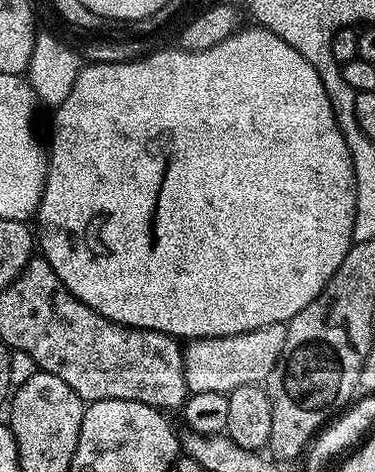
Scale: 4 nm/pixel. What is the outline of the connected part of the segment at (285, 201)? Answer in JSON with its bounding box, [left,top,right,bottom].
[36,25,356,341]

